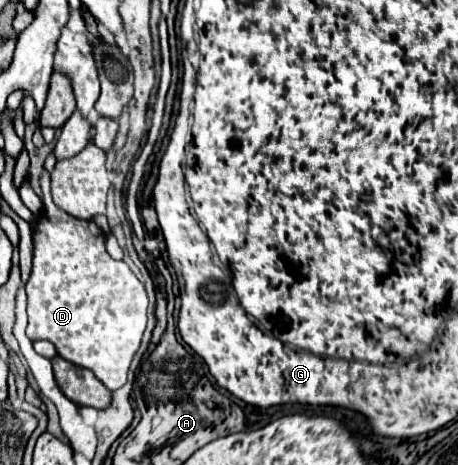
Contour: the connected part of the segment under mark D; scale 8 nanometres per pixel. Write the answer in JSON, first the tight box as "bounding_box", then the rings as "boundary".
{"bounding_box":[26,171,148,391],"boundary":[[[44,171],[40,179],[44,191],[44,211],[34,227],[34,263],[26,283],[28,295],[28,329],[26,335],[32,341],[46,339],[54,343],[60,357],[74,365],[90,369],[106,389],[116,391],[126,383],[130,361],[140,347],[142,333],[146,329],[148,297],[144,285],[130,271],[124,261],[112,259],[104,249],[104,233],[94,221],[74,219],[66,211],[58,209],[50,197],[50,175]]]}

